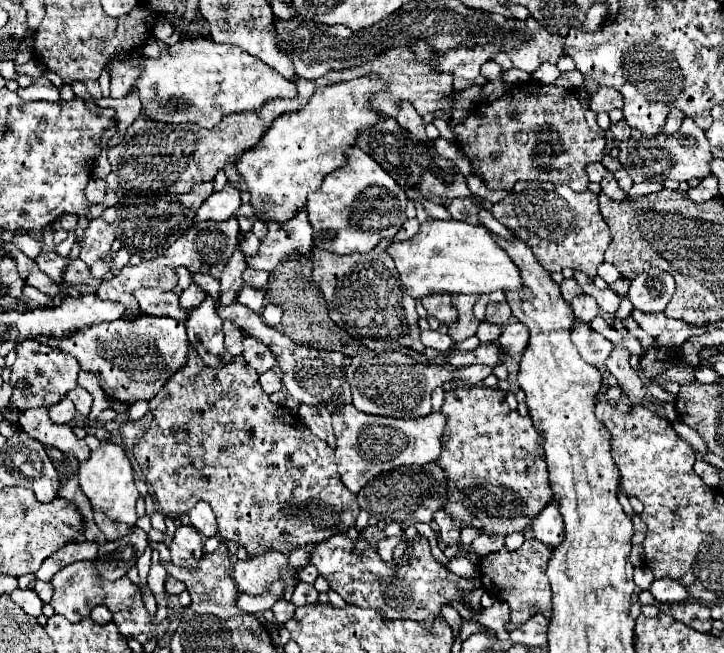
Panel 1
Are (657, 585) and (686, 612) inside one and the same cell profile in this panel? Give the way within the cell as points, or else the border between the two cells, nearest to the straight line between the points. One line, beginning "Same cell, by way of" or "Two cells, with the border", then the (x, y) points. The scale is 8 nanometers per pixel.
Two cells, with the border (658, 604), (683, 603), (689, 601), (690, 599)

